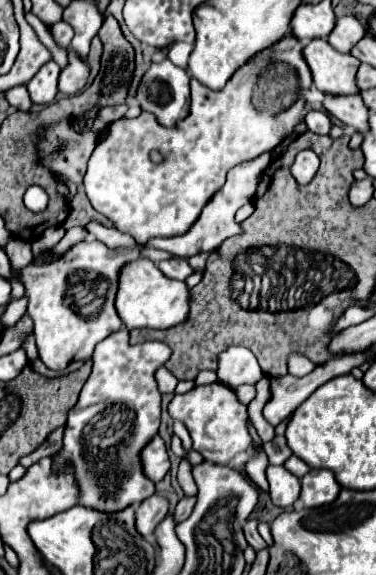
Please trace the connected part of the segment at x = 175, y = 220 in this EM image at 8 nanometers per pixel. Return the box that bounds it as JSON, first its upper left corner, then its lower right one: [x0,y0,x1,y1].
[85,36,303,244]

